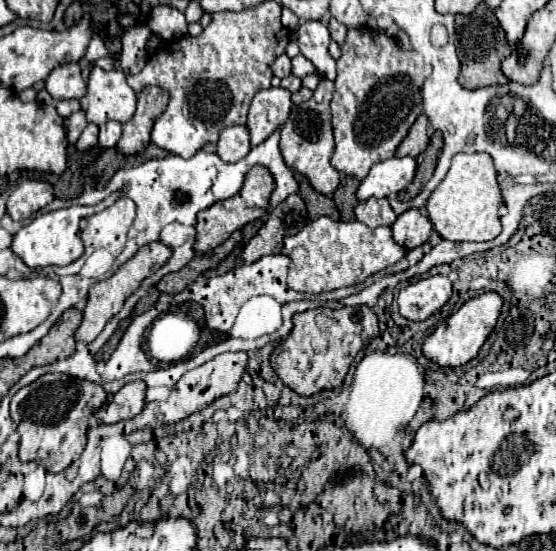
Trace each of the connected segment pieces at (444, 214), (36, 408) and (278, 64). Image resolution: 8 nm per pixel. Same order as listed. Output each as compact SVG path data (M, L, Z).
M458 153L450 171L426 201L426 213L434 231L448 241L490 241L500 233L498 207L502 205L500 187L492 157L486 153Z
M62 373L42 375L34 383L22 387L10 401L10 417L20 433L20 461L36 461L50 473L64 471L82 453L88 417L100 409L104 401L106 393L100 385Z
M280 55L274 63L272 63L272 73L276 75L276 77L286 77L286 75L290 75L290 59L288 59L288 55Z

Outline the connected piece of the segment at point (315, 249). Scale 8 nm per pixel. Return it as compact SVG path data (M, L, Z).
M318 217L308 223L296 235L284 239L284 255L290 257L288 287L302 293L324 293L340 287L362 283L366 277L394 265L406 255L406 249L394 243L390 227L368 229L360 221L332 221L330 217Z

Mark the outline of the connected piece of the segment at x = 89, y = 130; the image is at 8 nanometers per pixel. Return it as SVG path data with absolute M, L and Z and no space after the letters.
M88 123L88 125L86 125L86 129L82 131L82 135L78 137L76 149L78 149L78 151L86 151L86 149L94 147L94 145L96 145L96 141L98 141L98 125Z

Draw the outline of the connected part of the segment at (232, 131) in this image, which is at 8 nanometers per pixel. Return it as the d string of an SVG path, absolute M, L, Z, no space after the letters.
M244 125L226 127L216 143L216 153L226 163L234 163L234 161L242 159L248 151L250 151L250 137L248 137L248 129Z

